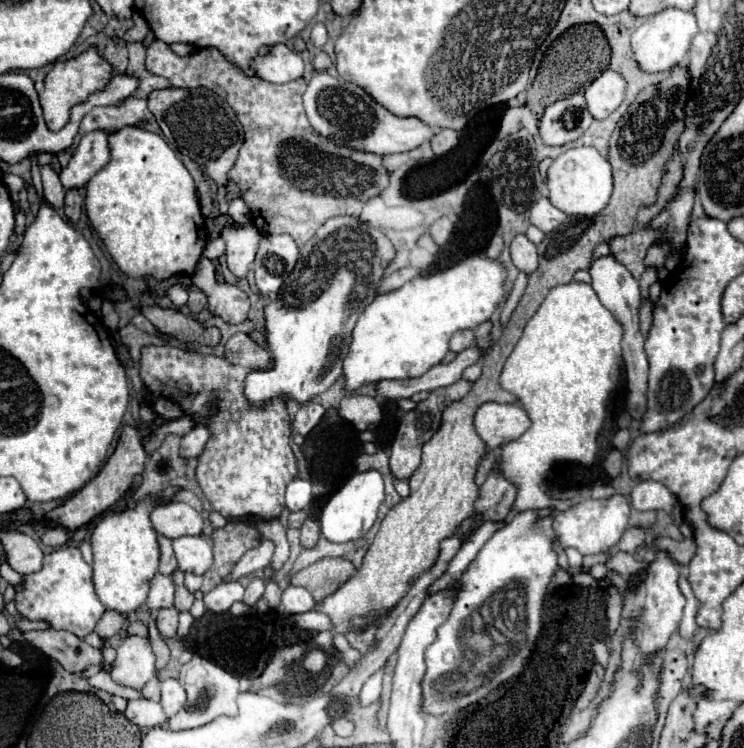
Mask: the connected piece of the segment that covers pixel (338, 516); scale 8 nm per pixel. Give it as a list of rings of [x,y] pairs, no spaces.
[[[366,470],[354,474],[336,494],[332,494],[322,508],[320,514],[320,528],[324,538],[330,542],[350,542],[362,538],[372,524],[376,522],[376,514],[380,504],[384,502],[384,480],[378,470]]]

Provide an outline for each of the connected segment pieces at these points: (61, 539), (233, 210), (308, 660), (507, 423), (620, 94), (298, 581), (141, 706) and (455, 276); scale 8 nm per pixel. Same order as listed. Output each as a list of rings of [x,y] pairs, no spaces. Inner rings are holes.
[[[50,528],[46,530],[46,534],[42,536],[42,542],[46,546],[52,546],[52,548],[58,548],[58,546],[64,546],[68,542],[68,534],[64,528]]]
[[[240,196],[232,198],[228,214],[230,214],[230,218],[232,218],[234,222],[240,222],[240,226],[250,224],[250,208],[248,208],[248,204],[246,204]]]
[[[320,648],[310,650],[302,660],[302,670],[310,674],[320,674],[328,666],[328,654]]]
[[[482,404],[476,412],[476,432],[488,444],[488,448],[500,448],[512,440],[518,440],[532,420],[518,404]]]
[[[604,70],[586,90],[588,110],[596,120],[612,114],[626,96],[626,80],[614,70]]]
[[[322,558],[316,564],[296,572],[292,576],[294,586],[304,586],[310,590],[316,602],[332,596],[342,584],[346,584],[354,576],[356,568],[346,558]]]
[[[140,698],[140,700],[130,700],[126,706],[126,718],[134,722],[140,728],[152,728],[156,724],[162,724],[166,720],[166,714],[158,702]]]
[[[470,256],[452,270],[444,270],[430,276],[418,276],[410,282],[406,282],[402,288],[378,294],[372,304],[360,314],[354,332],[348,356],[344,358],[344,390],[348,394],[356,392],[358,388],[366,384],[378,384],[382,380],[408,380],[408,378],[420,378],[426,374],[432,366],[440,364],[444,354],[448,352],[450,336],[458,330],[474,330],[478,324],[486,322],[500,300],[504,298],[504,278],[506,270],[500,264],[500,260],[488,260],[484,256]]]

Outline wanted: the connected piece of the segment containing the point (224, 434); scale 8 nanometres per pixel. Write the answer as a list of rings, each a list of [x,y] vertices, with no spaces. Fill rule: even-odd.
[[[234,334],[226,344],[224,358],[218,356],[204,356],[198,352],[180,350],[176,346],[150,346],[142,350],[142,368],[140,376],[150,392],[148,402],[156,414],[166,420],[176,420],[184,414],[192,416],[196,422],[202,422],[208,416],[210,400],[218,398],[218,414],[208,420],[210,426],[210,440],[204,452],[198,458],[196,478],[200,488],[204,490],[206,498],[210,500],[212,508],[220,512],[224,518],[246,518],[256,516],[260,520],[274,520],[280,518],[284,510],[284,492],[286,486],[298,476],[296,456],[290,448],[290,416],[286,410],[286,402],[282,396],[268,400],[262,406],[254,406],[244,396],[244,380],[254,370],[272,370],[272,356],[268,350],[260,348],[250,336]]]

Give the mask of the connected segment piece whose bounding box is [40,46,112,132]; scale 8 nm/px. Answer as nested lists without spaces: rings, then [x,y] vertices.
[[[90,46],[86,52],[78,54],[70,60],[60,60],[52,66],[52,70],[44,78],[44,90],[40,92],[40,104],[44,110],[44,120],[52,132],[62,130],[70,120],[70,110],[88,100],[90,94],[100,92],[112,80],[110,62],[98,52],[96,46]]]

